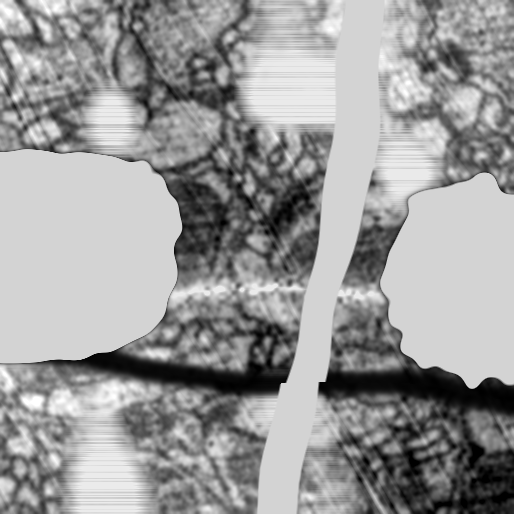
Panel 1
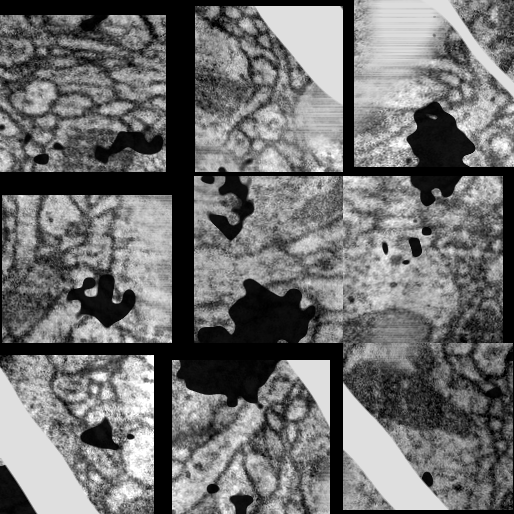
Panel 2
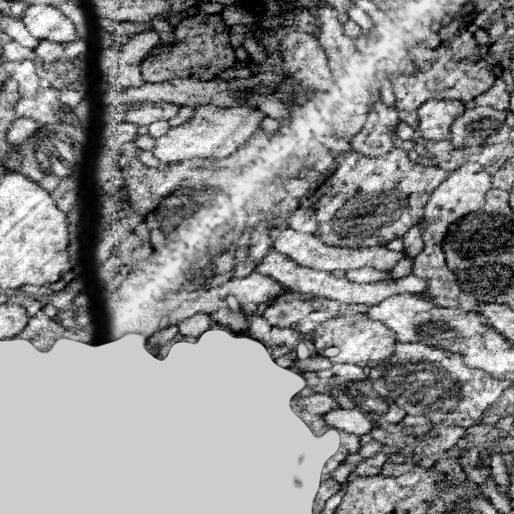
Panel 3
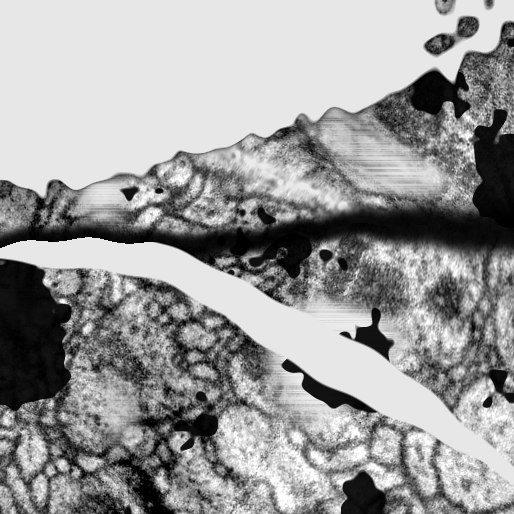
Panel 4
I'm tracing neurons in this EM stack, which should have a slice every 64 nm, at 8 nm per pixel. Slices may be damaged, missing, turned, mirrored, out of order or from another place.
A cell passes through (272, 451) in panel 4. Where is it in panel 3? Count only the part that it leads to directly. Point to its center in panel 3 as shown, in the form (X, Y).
(218, 130)

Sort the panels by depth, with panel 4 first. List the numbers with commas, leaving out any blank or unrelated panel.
4, 2, 1, 3

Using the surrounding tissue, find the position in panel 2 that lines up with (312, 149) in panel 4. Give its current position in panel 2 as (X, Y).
(34, 73)

